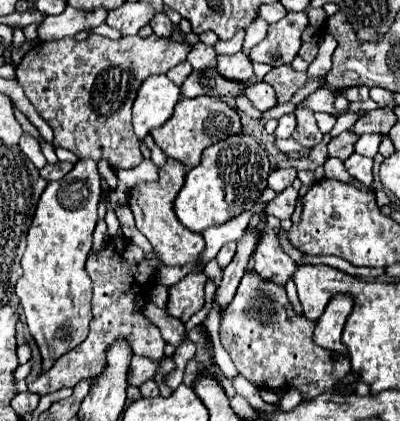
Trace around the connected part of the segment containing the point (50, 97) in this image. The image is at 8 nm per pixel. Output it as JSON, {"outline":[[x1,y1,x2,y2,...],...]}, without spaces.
{"outline":[[90,33,88,39,84,41,66,37,66,39,34,45,22,57,16,69,16,81,22,85,28,101,34,105,40,117,52,127,54,147,68,149,78,159,98,161,104,157,108,159,110,165,116,165,118,169,132,169,140,165,142,161,140,139,134,135,132,121,130,121,132,119,130,109,132,109,136,91,142,85,144,77,168,73,174,65,186,61,188,51,190,51,190,45,160,39,156,35,150,35,148,39,140,35,132,35,132,37,122,37,120,41,112,41,94,33]]}

